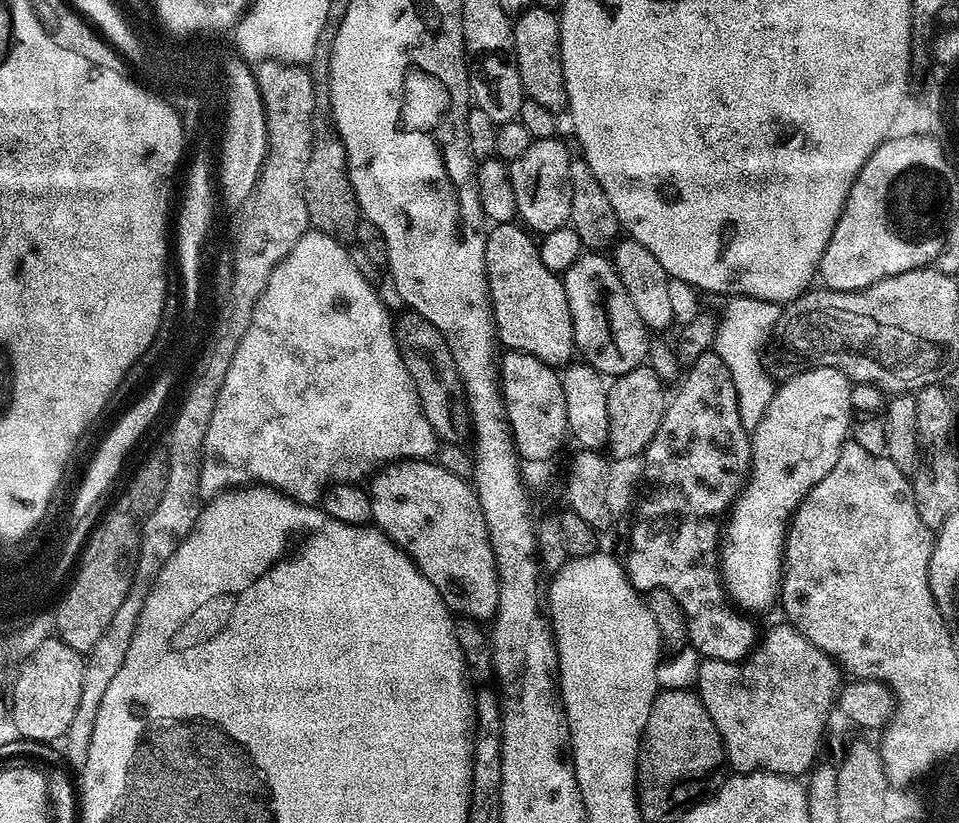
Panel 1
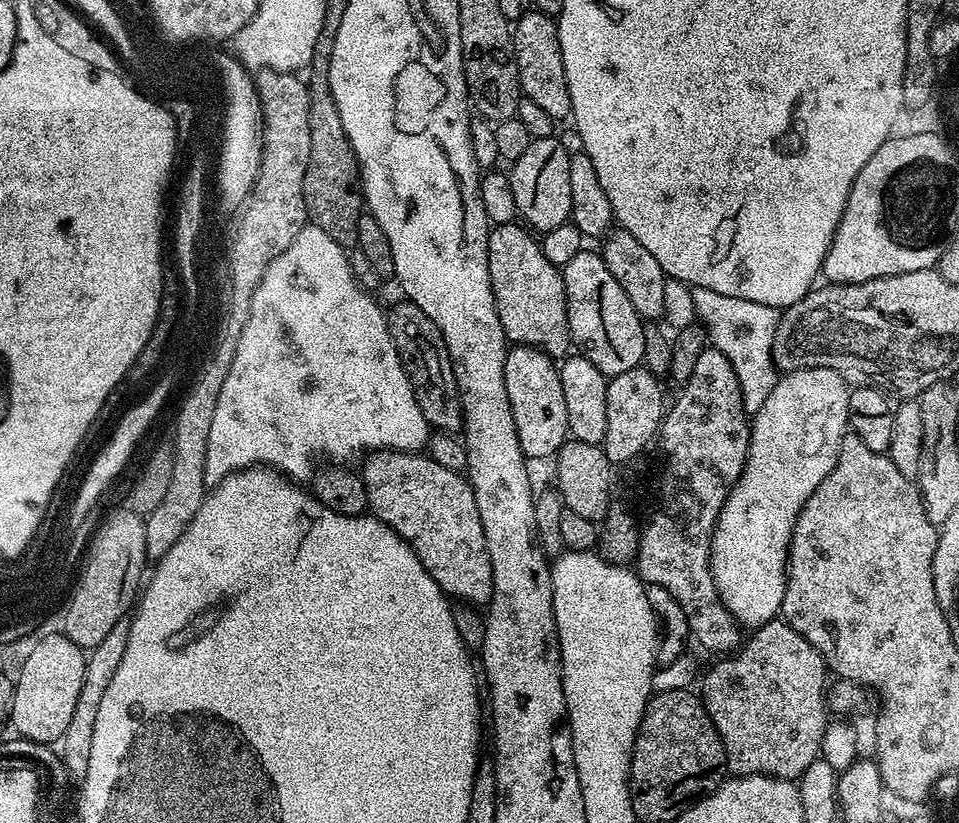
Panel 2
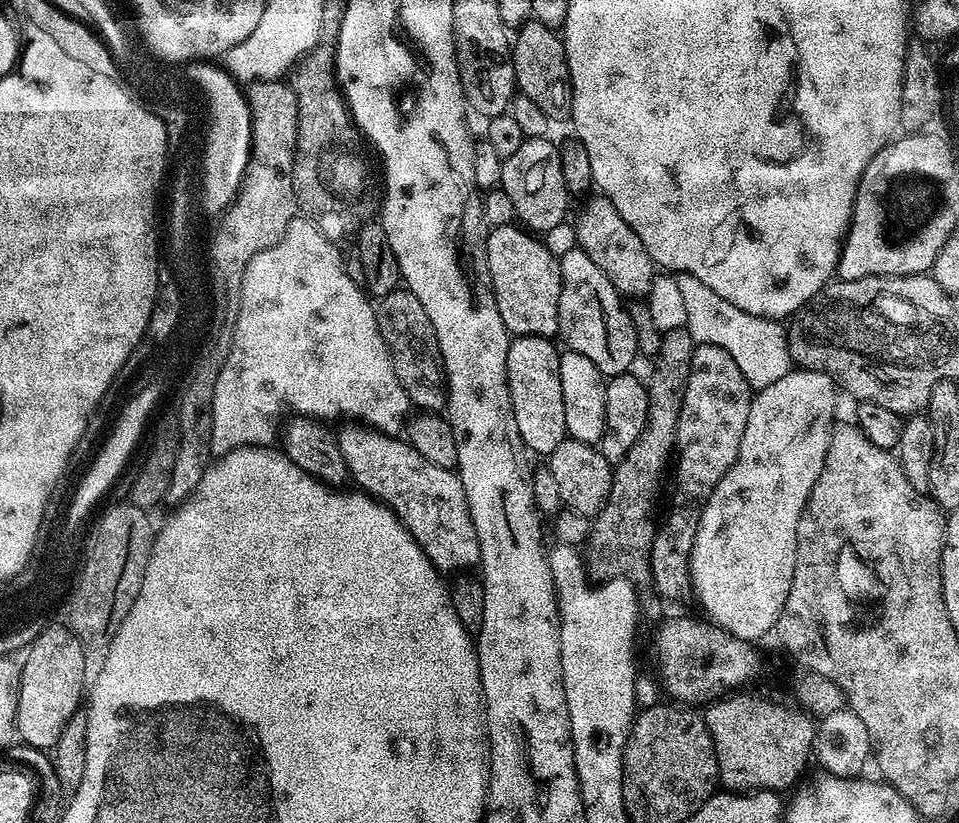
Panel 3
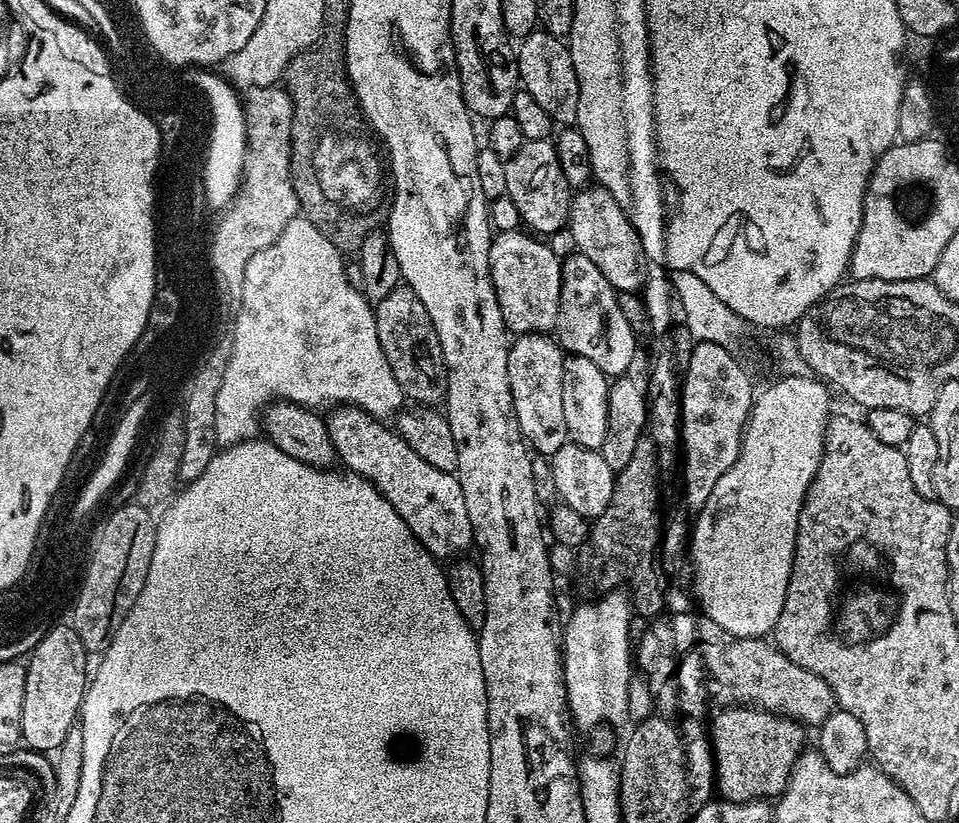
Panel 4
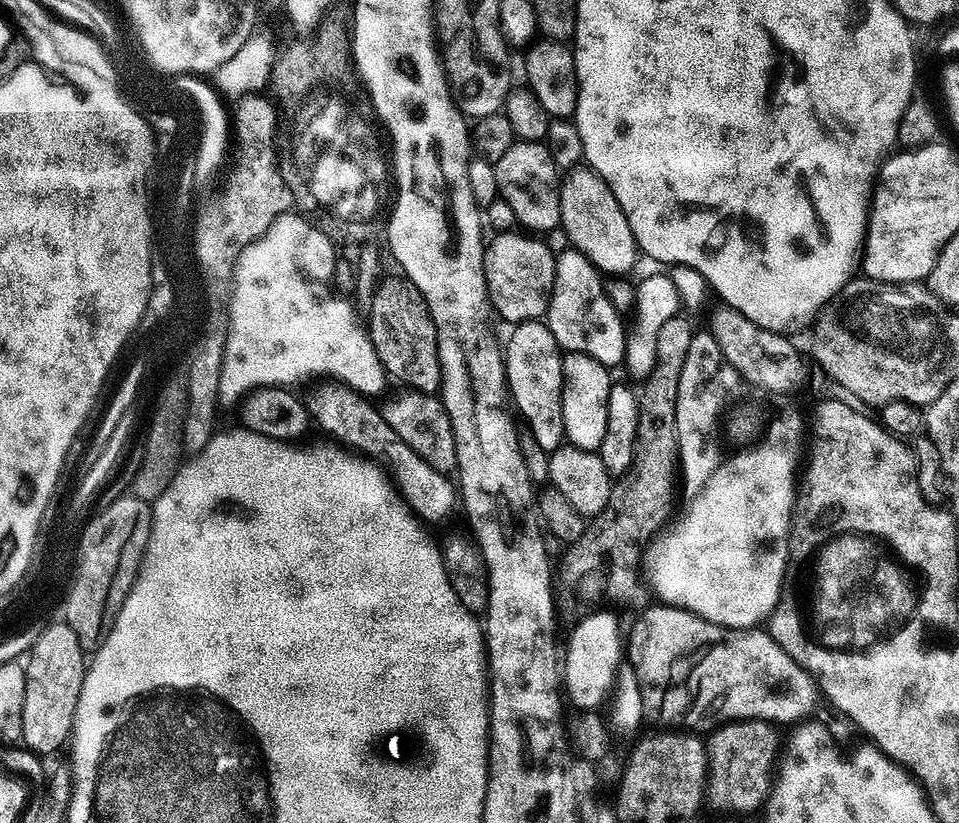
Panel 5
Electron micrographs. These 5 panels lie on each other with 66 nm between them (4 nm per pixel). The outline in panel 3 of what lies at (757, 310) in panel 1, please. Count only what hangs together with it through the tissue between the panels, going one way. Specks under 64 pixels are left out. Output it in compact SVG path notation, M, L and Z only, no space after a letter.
M675 273L678 282L678 303L684 311L683 327L697 344L713 344L722 346L734 362L738 362L738 370L742 370L742 378L753 390L766 386L774 386L778 378L782 378L793 367L788 353L788 334L785 325L780 320L771 320L768 316L755 316L746 310L738 310L726 298L714 294L706 282L694 278L694 274Z

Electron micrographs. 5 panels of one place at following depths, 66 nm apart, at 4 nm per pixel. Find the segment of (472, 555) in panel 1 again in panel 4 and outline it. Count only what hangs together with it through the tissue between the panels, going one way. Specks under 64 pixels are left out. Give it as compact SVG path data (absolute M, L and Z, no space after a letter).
M336 406L331 409L332 413L327 413L326 423L328 425L328 433L332 439L332 444L336 448L336 455L342 461L344 460L343 467L351 472L355 472L358 476L363 476L364 479L368 480L376 489L381 492L383 496L390 502L390 506L394 506L394 510L398 510L400 517L407 522L408 528L411 529L412 533L416 535L417 540L420 541L420 545L427 550L430 555L435 556L437 561L444 562L447 556L451 558L459 557L468 547L473 547L474 544L474 533L470 526L470 518L468 517L468 511L466 510L466 498L462 494L462 486L460 481L456 479L455 475L451 472L443 472L438 470L435 466L430 466L430 462L426 462L422 458L418 458L418 454L414 454L414 450L410 450L410 446L403 438L399 436L391 427L388 428L387 423L381 422L377 417L371 416L369 412L363 412L361 408L355 406Z

